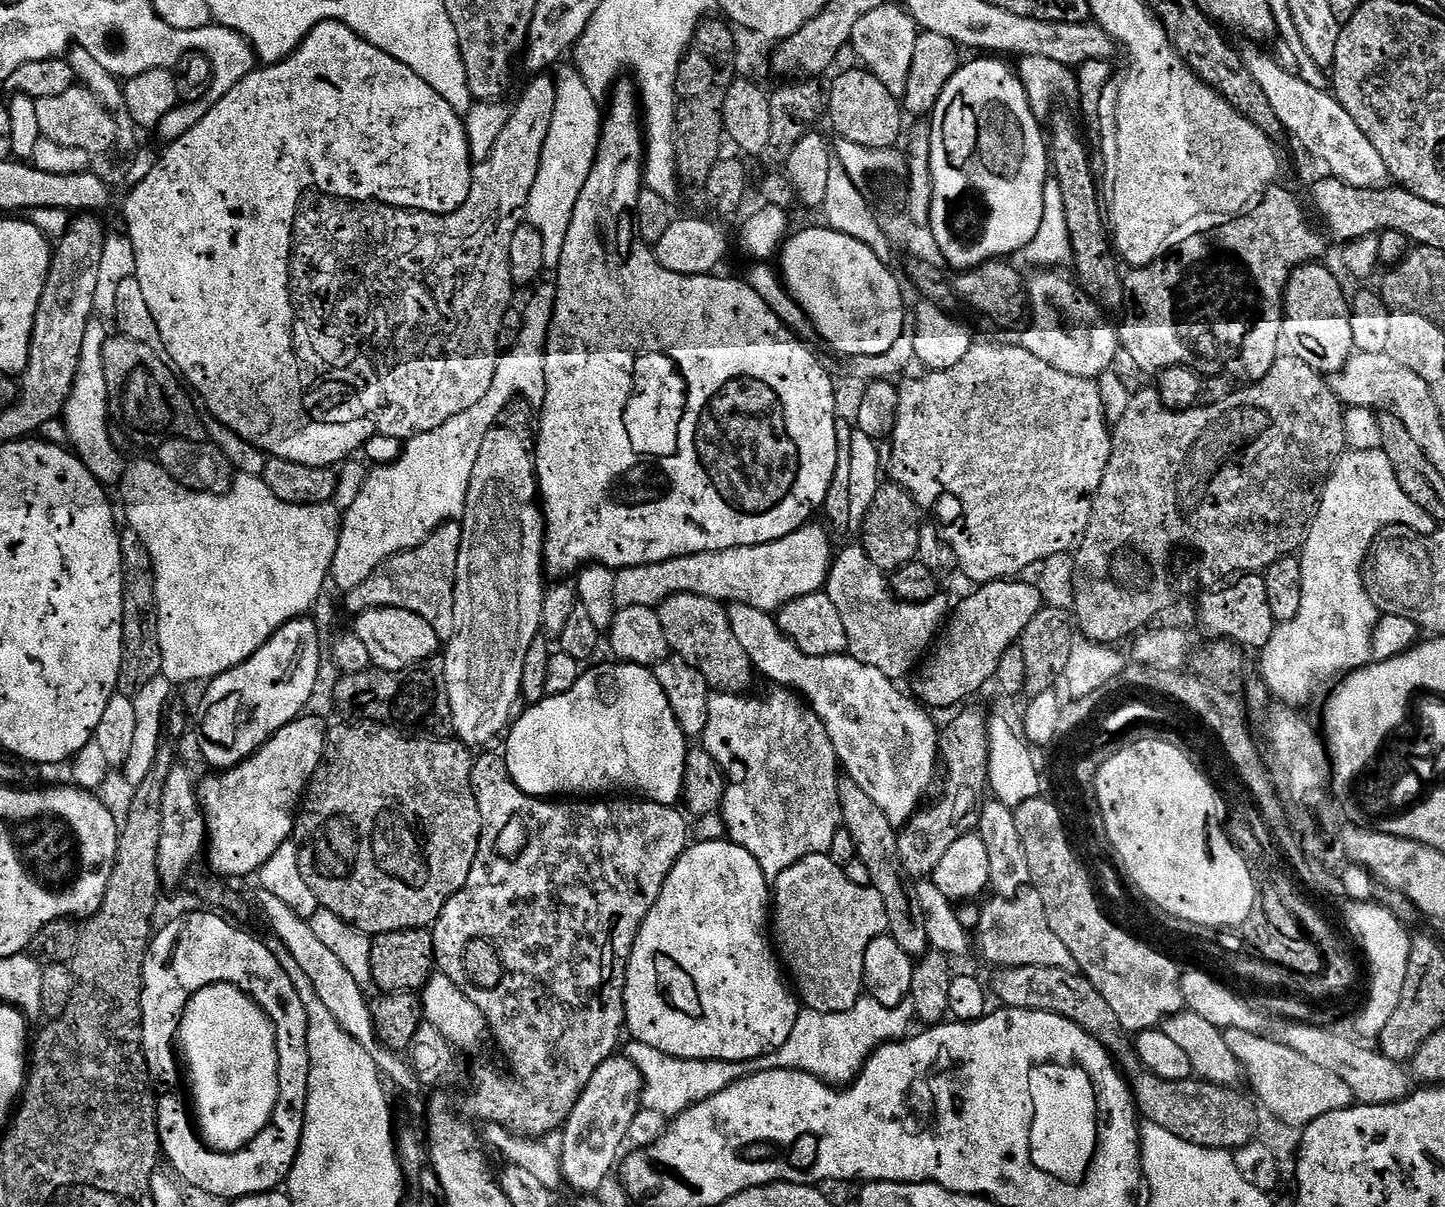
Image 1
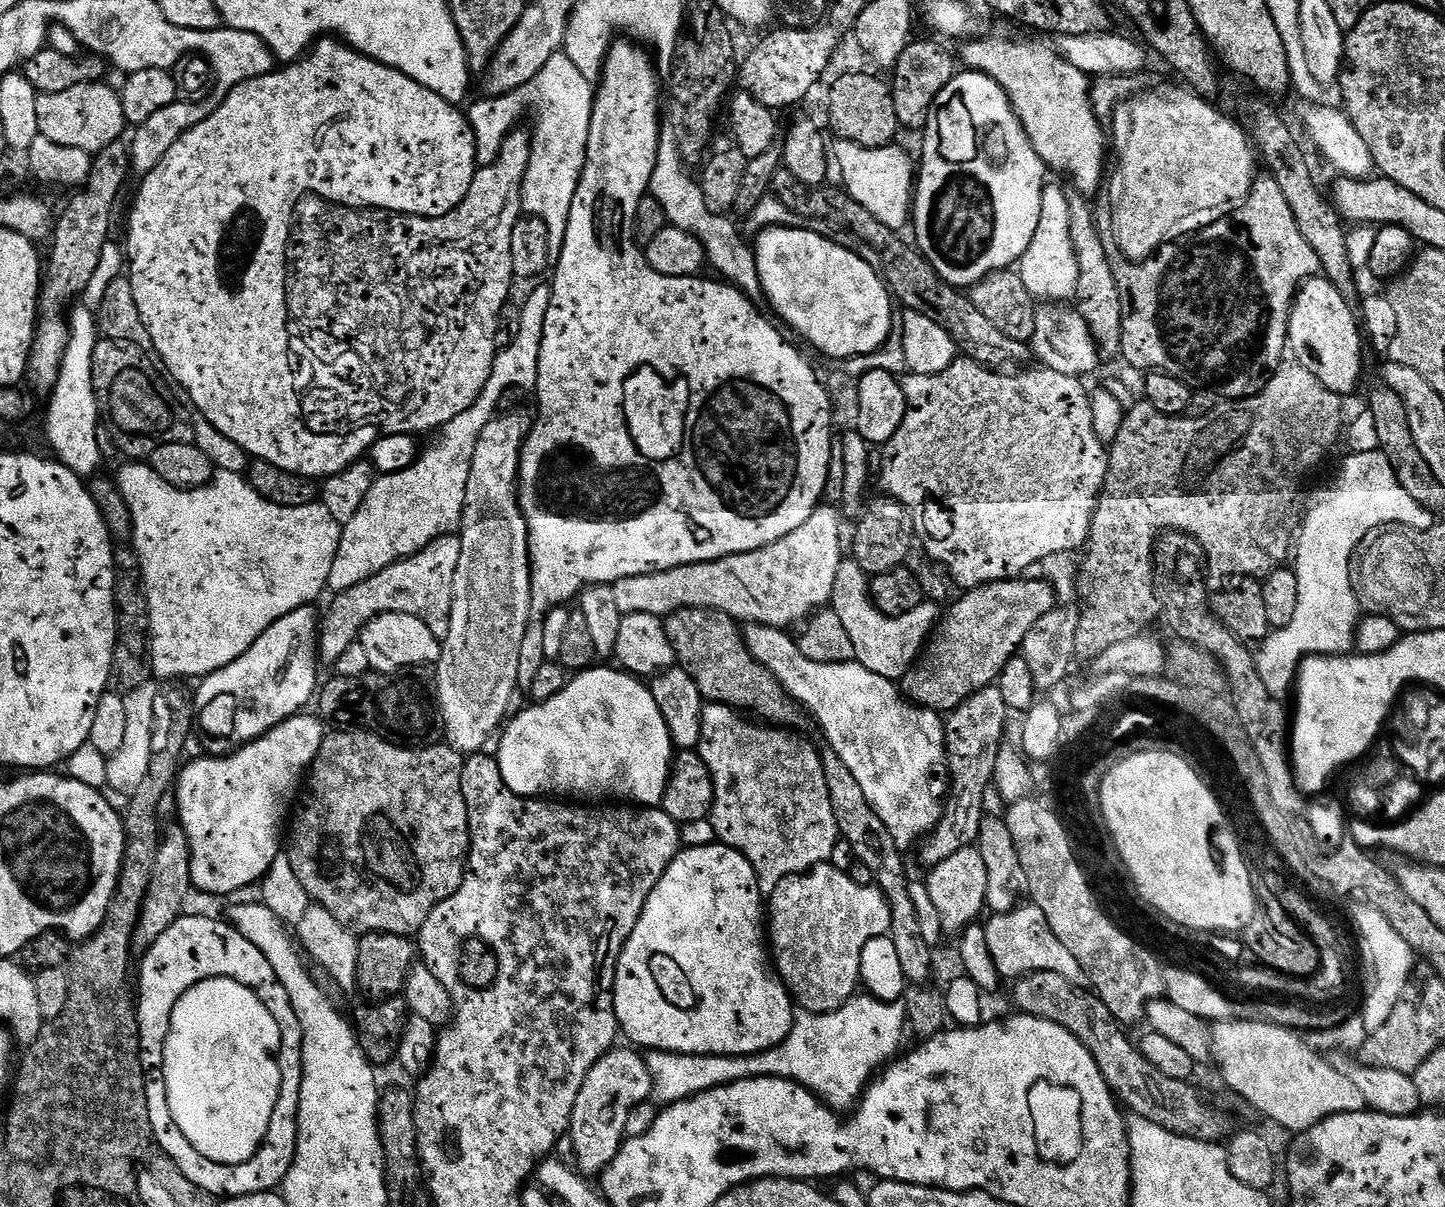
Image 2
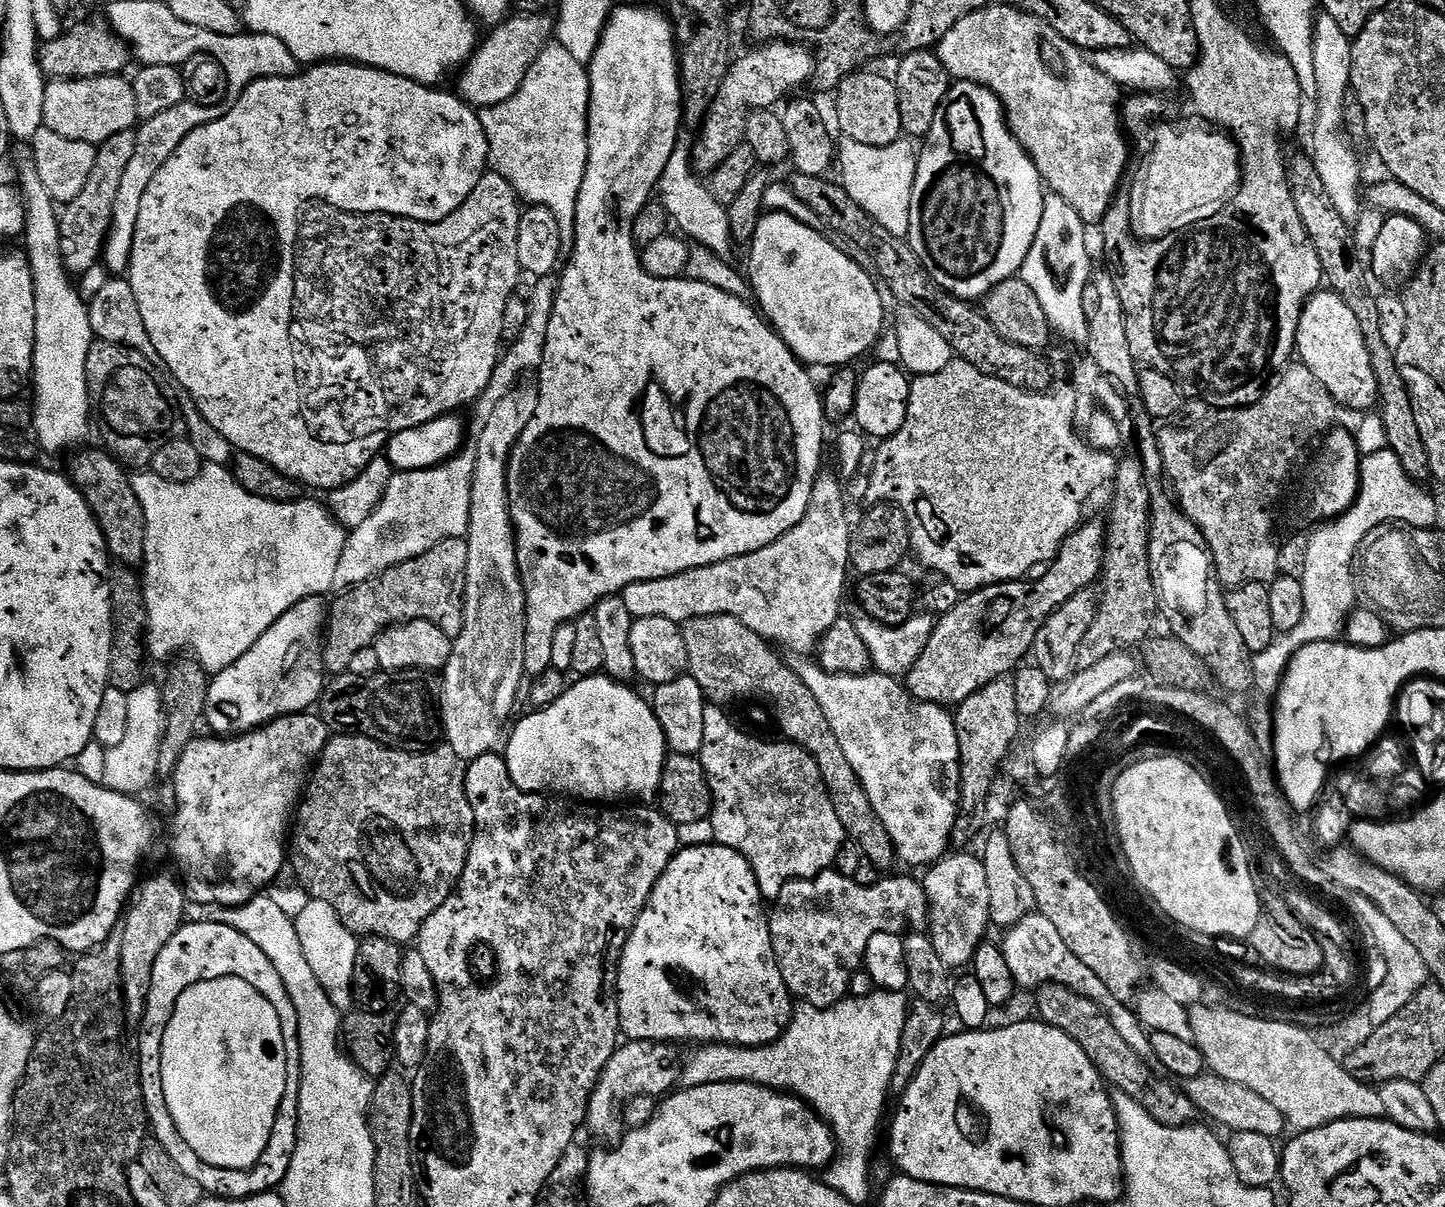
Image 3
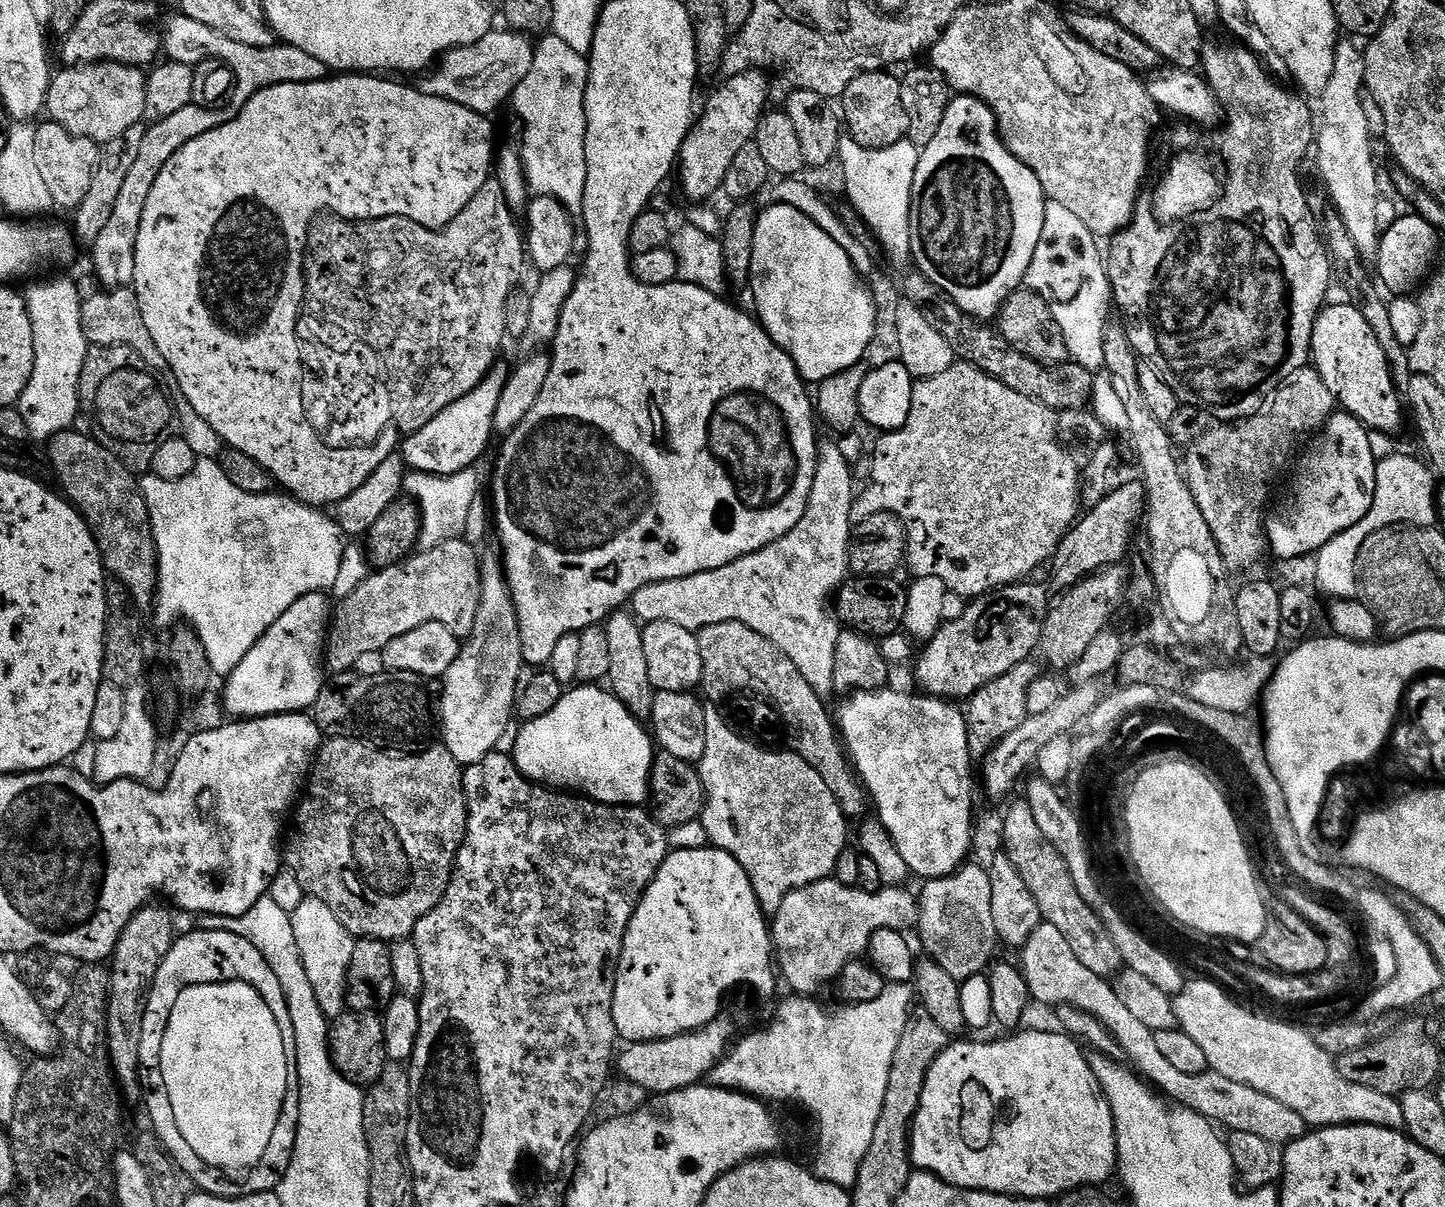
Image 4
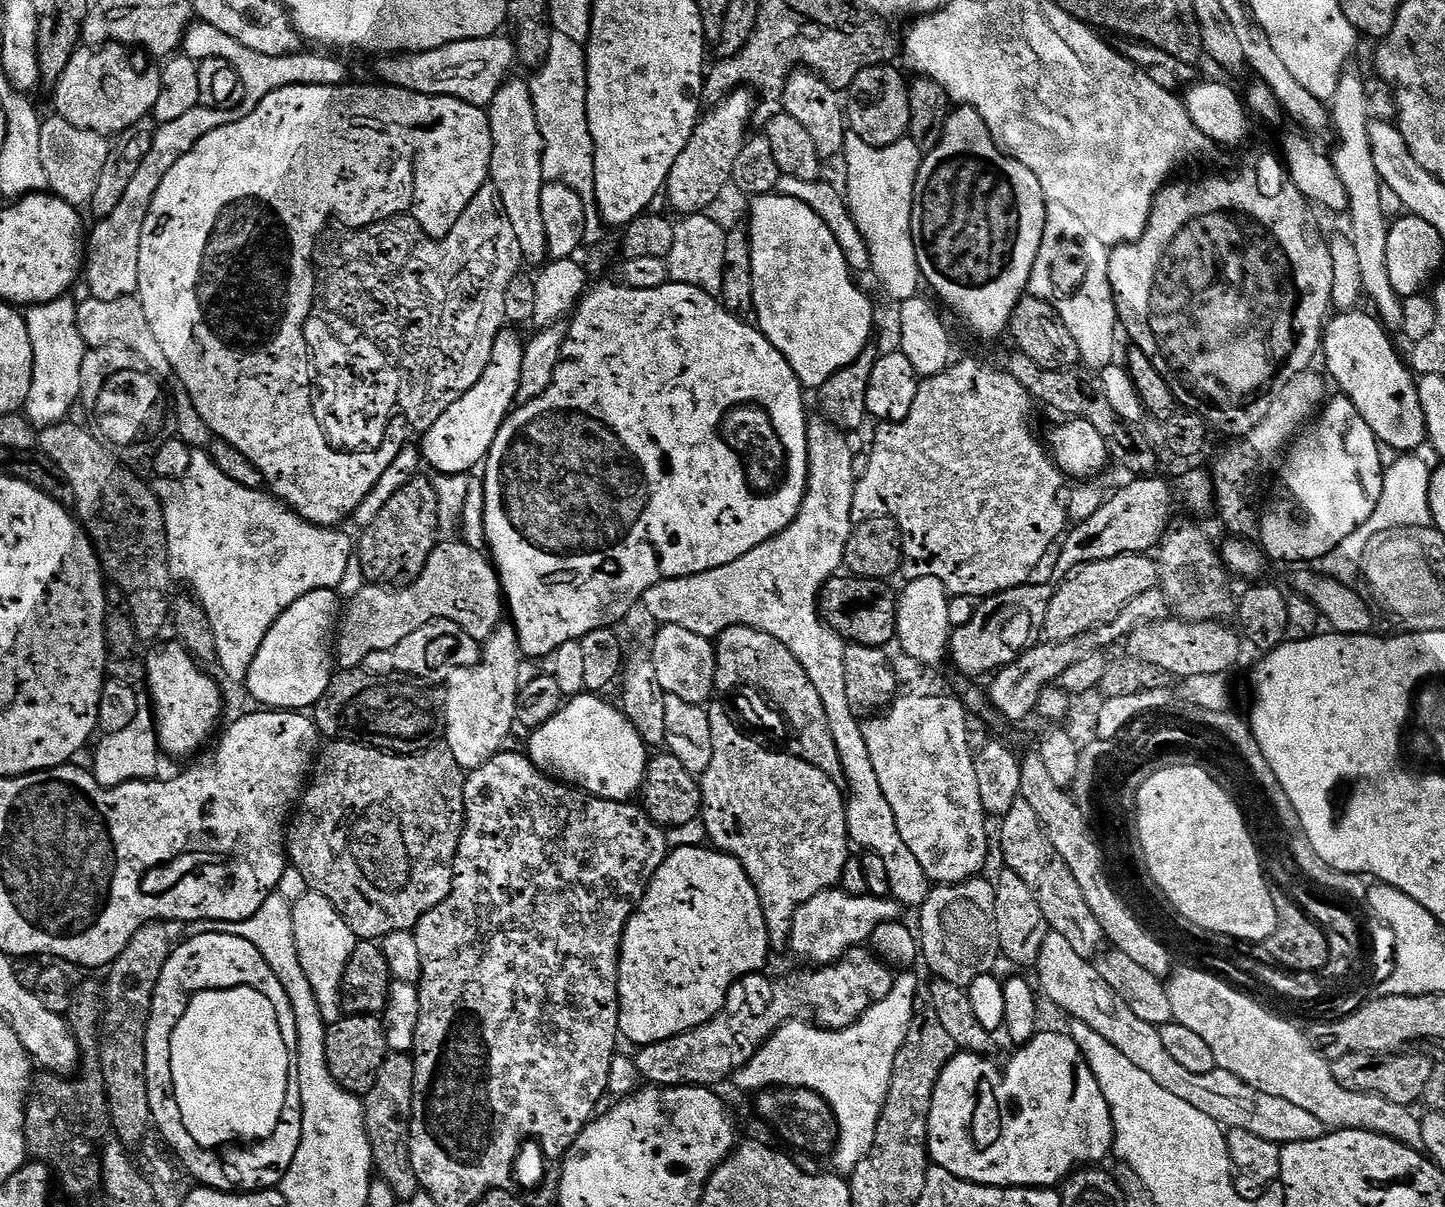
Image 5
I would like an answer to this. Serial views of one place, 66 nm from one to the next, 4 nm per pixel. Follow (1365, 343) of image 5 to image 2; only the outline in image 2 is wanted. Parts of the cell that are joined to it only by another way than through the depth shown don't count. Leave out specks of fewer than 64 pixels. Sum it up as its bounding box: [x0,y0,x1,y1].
[1287,274,1364,397]

